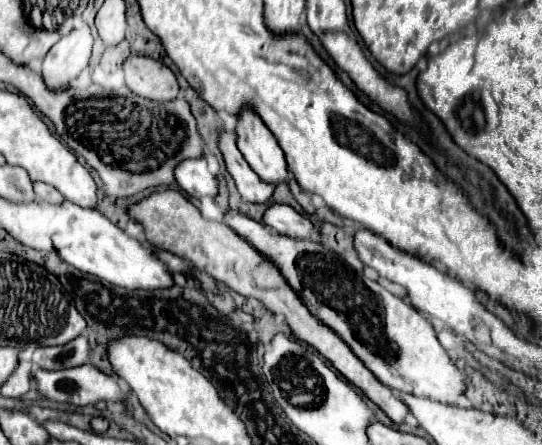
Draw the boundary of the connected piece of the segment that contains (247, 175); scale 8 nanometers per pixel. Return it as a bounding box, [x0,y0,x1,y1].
[220,130,276,204]

